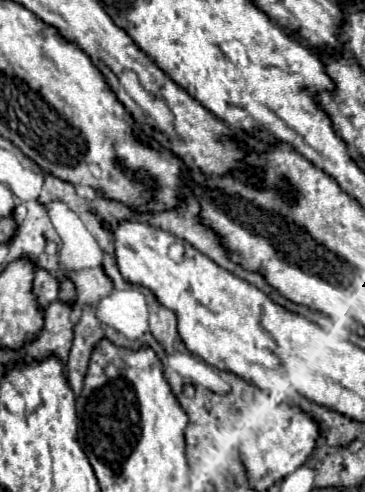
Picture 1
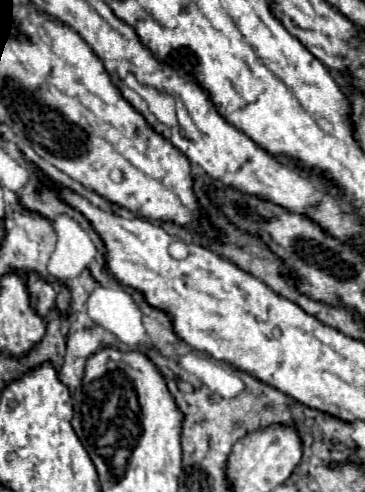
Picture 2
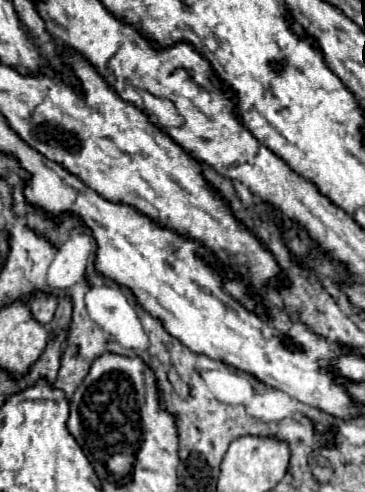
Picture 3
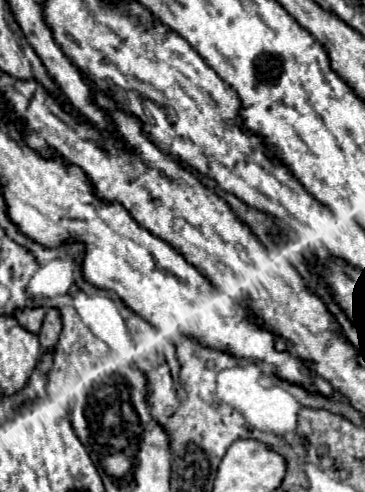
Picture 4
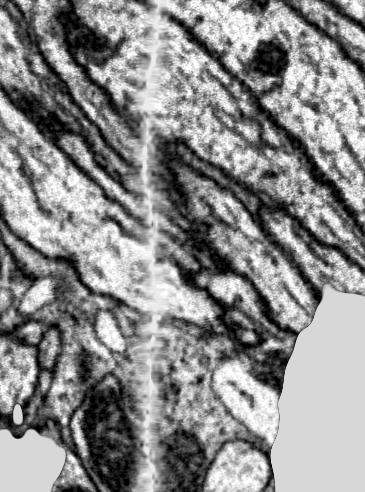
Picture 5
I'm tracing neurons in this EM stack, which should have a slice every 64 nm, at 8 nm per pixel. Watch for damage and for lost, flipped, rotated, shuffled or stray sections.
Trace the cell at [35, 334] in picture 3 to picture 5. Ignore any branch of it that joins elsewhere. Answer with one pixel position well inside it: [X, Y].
[9, 371]

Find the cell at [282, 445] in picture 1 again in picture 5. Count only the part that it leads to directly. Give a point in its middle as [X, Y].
[239, 474]

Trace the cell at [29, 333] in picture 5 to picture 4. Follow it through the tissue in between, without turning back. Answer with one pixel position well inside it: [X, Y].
[32, 320]

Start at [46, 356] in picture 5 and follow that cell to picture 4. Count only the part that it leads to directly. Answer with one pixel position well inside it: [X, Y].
[49, 336]

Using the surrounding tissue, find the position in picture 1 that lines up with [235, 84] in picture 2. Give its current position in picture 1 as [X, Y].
[230, 89]

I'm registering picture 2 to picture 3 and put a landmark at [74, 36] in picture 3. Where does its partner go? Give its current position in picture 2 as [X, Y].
[74, 26]

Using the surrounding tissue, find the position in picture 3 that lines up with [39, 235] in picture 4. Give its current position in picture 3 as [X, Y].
[46, 231]

